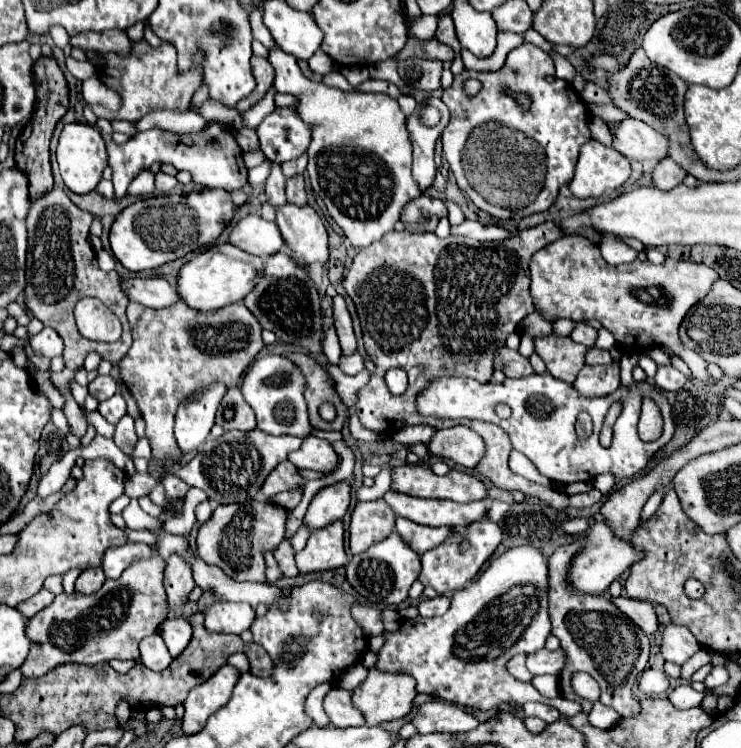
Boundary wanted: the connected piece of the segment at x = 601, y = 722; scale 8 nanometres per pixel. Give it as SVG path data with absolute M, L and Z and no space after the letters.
M595 702L593 710L589 712L589 720L593 722L593 726L605 730L605 728L613 728L621 718L619 718L619 714L615 710L611 710L611 708Z

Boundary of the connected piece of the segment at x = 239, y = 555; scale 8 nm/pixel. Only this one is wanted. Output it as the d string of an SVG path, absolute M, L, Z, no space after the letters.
M245 502L235 506L219 506L213 516L199 528L197 534L197 554L207 562L219 566L225 574L235 580L263 582L265 580L265 562L263 552L273 550L285 532L287 512L271 506L269 502Z

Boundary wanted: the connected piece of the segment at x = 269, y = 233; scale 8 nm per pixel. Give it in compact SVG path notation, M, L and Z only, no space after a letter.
M249 214L233 226L229 234L229 244L259 258L267 258L285 246L277 224L267 222L257 214Z

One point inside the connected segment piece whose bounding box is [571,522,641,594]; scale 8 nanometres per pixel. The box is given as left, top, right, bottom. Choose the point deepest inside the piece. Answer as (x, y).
(604, 559)

